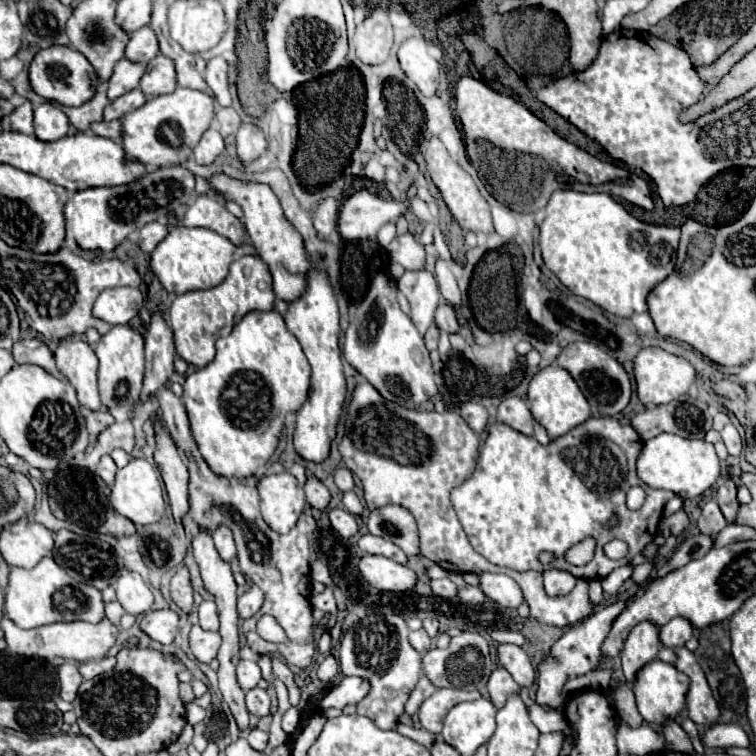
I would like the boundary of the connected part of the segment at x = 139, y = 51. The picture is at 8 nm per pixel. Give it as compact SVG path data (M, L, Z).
M142 26L140 30L130 34L130 42L126 46L126 58L132 62L150 62L158 54L158 38L150 26Z

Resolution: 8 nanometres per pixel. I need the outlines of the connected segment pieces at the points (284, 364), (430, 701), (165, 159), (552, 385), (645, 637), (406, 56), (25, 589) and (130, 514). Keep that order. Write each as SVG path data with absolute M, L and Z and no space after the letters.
M248 312L232 330L230 336L219 338L215 344L216 359L206 368L196 370L184 382L182 402L190 418L192 436L208 466L226 478L252 476L268 462L278 446L278 436L288 412L298 412L308 396L310 366L298 338L286 328L284 318L270 312Z
M438 688L430 698L426 698L422 702L422 706L418 710L422 728L432 732L432 734L440 734L442 732L442 720L448 714L448 710L452 706L456 706L458 702L476 700L476 698L482 698L482 692L478 692L478 690L464 692L458 688Z
M178 86L170 94L150 98L142 108L122 116L122 148L124 148L126 160L136 160L151 169L174 166L174 164L186 167L184 164L188 160L196 162L194 146L200 142L206 128L214 128L224 138L224 150L216 156L216 160L212 164L228 164L228 166L240 168L242 172L248 172L248 174L280 170L280 168L270 168L270 160L266 158L266 151L256 162L247 166L239 162L234 134L241 125L241 119L234 109L233 114L223 114L223 124L219 123L218 117L219 115L214 114L214 98L210 94L204 94L198 90L188 90L188 88Z
M550 364L542 368L538 374L534 374L528 386L526 404L532 416L548 430L550 438L558 438L590 418L590 404L582 396L578 384L574 384L574 378L570 376L570 372L566 372L564 368L558 368L558 364Z
M650 620L640 622L630 632L630 636L624 644L624 650L620 652L624 676L628 682L634 680L636 670L640 670L644 664L648 664L656 658L658 650L662 648L662 642L658 640L658 632L660 632L660 628Z
M408 38L398 50L398 60L424 96L436 92L440 62L430 54L424 38Z
M52 556L42 558L34 568L10 568L10 582L6 588L6 614L20 628L38 628L42 624L52 622L68 622L68 620L86 620L100 622L104 618L104 602L100 590L94 586L76 582L70 578Z
M132 458L124 468L120 468L116 472L116 482L112 486L110 502L118 514L130 518L136 526L146 526L146 524L158 522L166 512L158 470L152 464L148 464L146 460Z

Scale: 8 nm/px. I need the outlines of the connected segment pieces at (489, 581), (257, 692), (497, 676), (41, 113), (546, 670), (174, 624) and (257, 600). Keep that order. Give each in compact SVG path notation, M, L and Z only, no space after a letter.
M482 572L482 574L478 574L478 578L480 578L480 588L482 588L484 596L498 602L500 606L518 608L520 602L524 600L520 586L510 576Z
M252 688L246 692L246 706L248 706L248 712L254 714L254 716L266 716L270 714L270 696L266 690L262 688Z
M496 668L492 674L490 674L490 680L488 680L488 694L490 694L490 700L496 708L502 708L508 694L512 692L518 692L520 686L514 682L512 674L506 670L506 668Z
M44 102L34 110L34 130L36 136L44 142L60 140L62 136L66 136L68 126L70 126L68 116L50 102Z
M616 600L614 604L600 608L596 612L592 612L586 620L574 624L550 650L550 654L542 660L540 668L538 668L538 694L536 694L536 702L540 706L548 704L552 708L558 708L564 700L560 698L560 688L564 686L564 682L568 678L586 674L590 670L596 670L600 660L602 660L602 642L606 640L606 636L610 634L610 628L614 624L614 620L618 618L618 614L624 610L628 600Z
M152 610L146 612L140 622L142 632L146 632L152 640L170 646L174 642L178 630L178 614L174 610Z
M252 584L252 586L238 598L238 614L240 614L240 618L250 618L250 616L254 616L254 614L260 610L262 604L264 604L264 592L262 592L256 584Z

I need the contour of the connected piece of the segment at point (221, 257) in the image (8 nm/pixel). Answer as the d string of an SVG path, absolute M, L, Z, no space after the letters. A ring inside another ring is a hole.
M174 226L168 236L152 252L150 268L160 284L172 294L184 294L190 290L208 290L218 286L226 276L234 256L234 244L210 228L186 228Z

